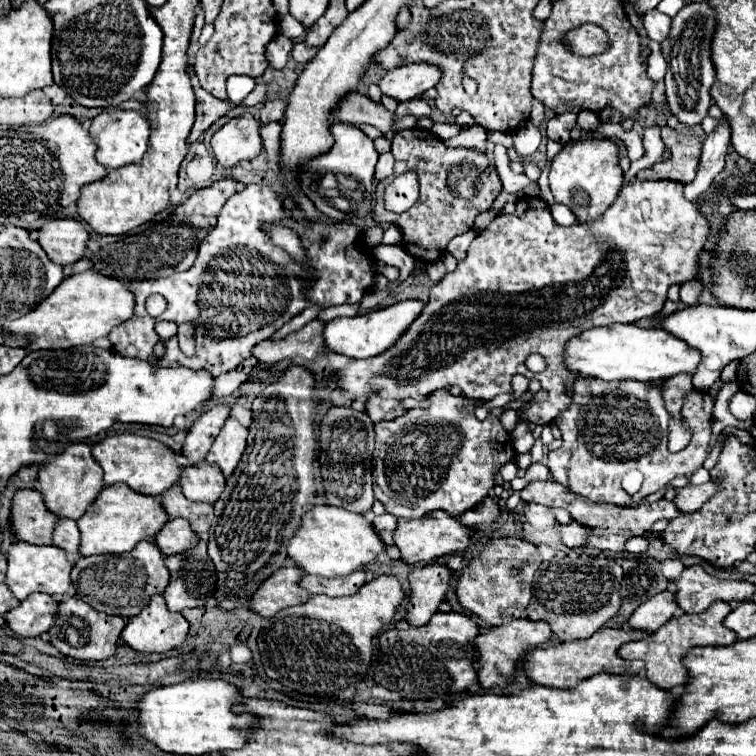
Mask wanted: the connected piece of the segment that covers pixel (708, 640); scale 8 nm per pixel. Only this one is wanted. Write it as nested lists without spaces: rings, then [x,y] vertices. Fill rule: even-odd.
[[[719,600],[719,602],[713,602],[701,614],[673,616],[667,624],[663,624],[659,630],[655,630],[647,638],[623,644],[619,648],[619,656],[623,660],[643,660],[645,662],[645,678],[649,682],[655,682],[657,688],[679,692],[687,682],[687,670],[683,668],[683,656],[685,656],[687,648],[707,646],[707,644],[733,644],[737,640],[735,632],[731,632],[723,626],[723,620],[729,612],[731,612],[731,606],[727,602]]]

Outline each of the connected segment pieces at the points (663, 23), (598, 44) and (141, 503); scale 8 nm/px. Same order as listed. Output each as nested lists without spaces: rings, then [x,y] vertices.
[[[651,10],[645,14],[645,30],[651,40],[663,42],[669,36],[669,28],[671,28],[671,18],[661,14],[659,10]]]
[[[583,24],[567,34],[567,44],[579,56],[595,56],[607,48],[607,36],[599,26]]]
[[[113,484],[99,492],[93,504],[87,508],[85,516],[79,518],[77,526],[81,532],[79,554],[123,554],[129,552],[141,540],[153,540],[153,536],[161,530],[161,526],[169,520],[163,510],[159,498],[143,496],[133,492],[127,484]]]

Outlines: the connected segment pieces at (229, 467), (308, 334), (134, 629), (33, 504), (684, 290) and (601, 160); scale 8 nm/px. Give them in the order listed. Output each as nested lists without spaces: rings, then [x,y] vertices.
[[[229,418],[223,424],[221,432],[215,436],[215,442],[205,460],[209,464],[217,464],[223,476],[227,478],[237,468],[241,454],[245,450],[245,442],[247,442],[247,430],[235,418]]]
[[[311,320],[301,330],[287,334],[285,338],[267,338],[251,350],[251,354],[263,364],[277,364],[285,358],[299,358],[299,360],[313,360],[325,352],[325,344],[321,338],[323,322]]]
[[[155,594],[139,614],[127,620],[121,638],[137,652],[161,654],[179,648],[187,638],[187,632],[187,620],[177,612],[169,612],[163,596]]]
[[[17,490],[11,502],[13,534],[29,544],[51,544],[51,534],[57,518],[43,506],[43,496],[37,490]]]
[[[697,280],[685,282],[685,284],[681,286],[681,290],[679,290],[679,300],[681,300],[683,304],[691,306],[691,304],[695,304],[695,302],[697,302],[697,298],[699,298],[701,290],[703,290],[703,286],[701,286]]]
[[[578,112],[577,124],[581,130],[581,138],[569,142],[557,156],[551,160],[549,184],[555,196],[555,202],[565,204],[579,218],[579,222],[597,220],[617,198],[623,188],[623,170],[619,168],[619,146],[609,138],[591,136],[599,128],[599,120],[593,112]]]

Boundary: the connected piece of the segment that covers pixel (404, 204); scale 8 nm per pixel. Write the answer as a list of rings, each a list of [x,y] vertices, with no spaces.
[[[405,172],[385,188],[383,200],[389,212],[401,214],[417,202],[417,196],[419,196],[419,182],[415,178],[415,172]]]

